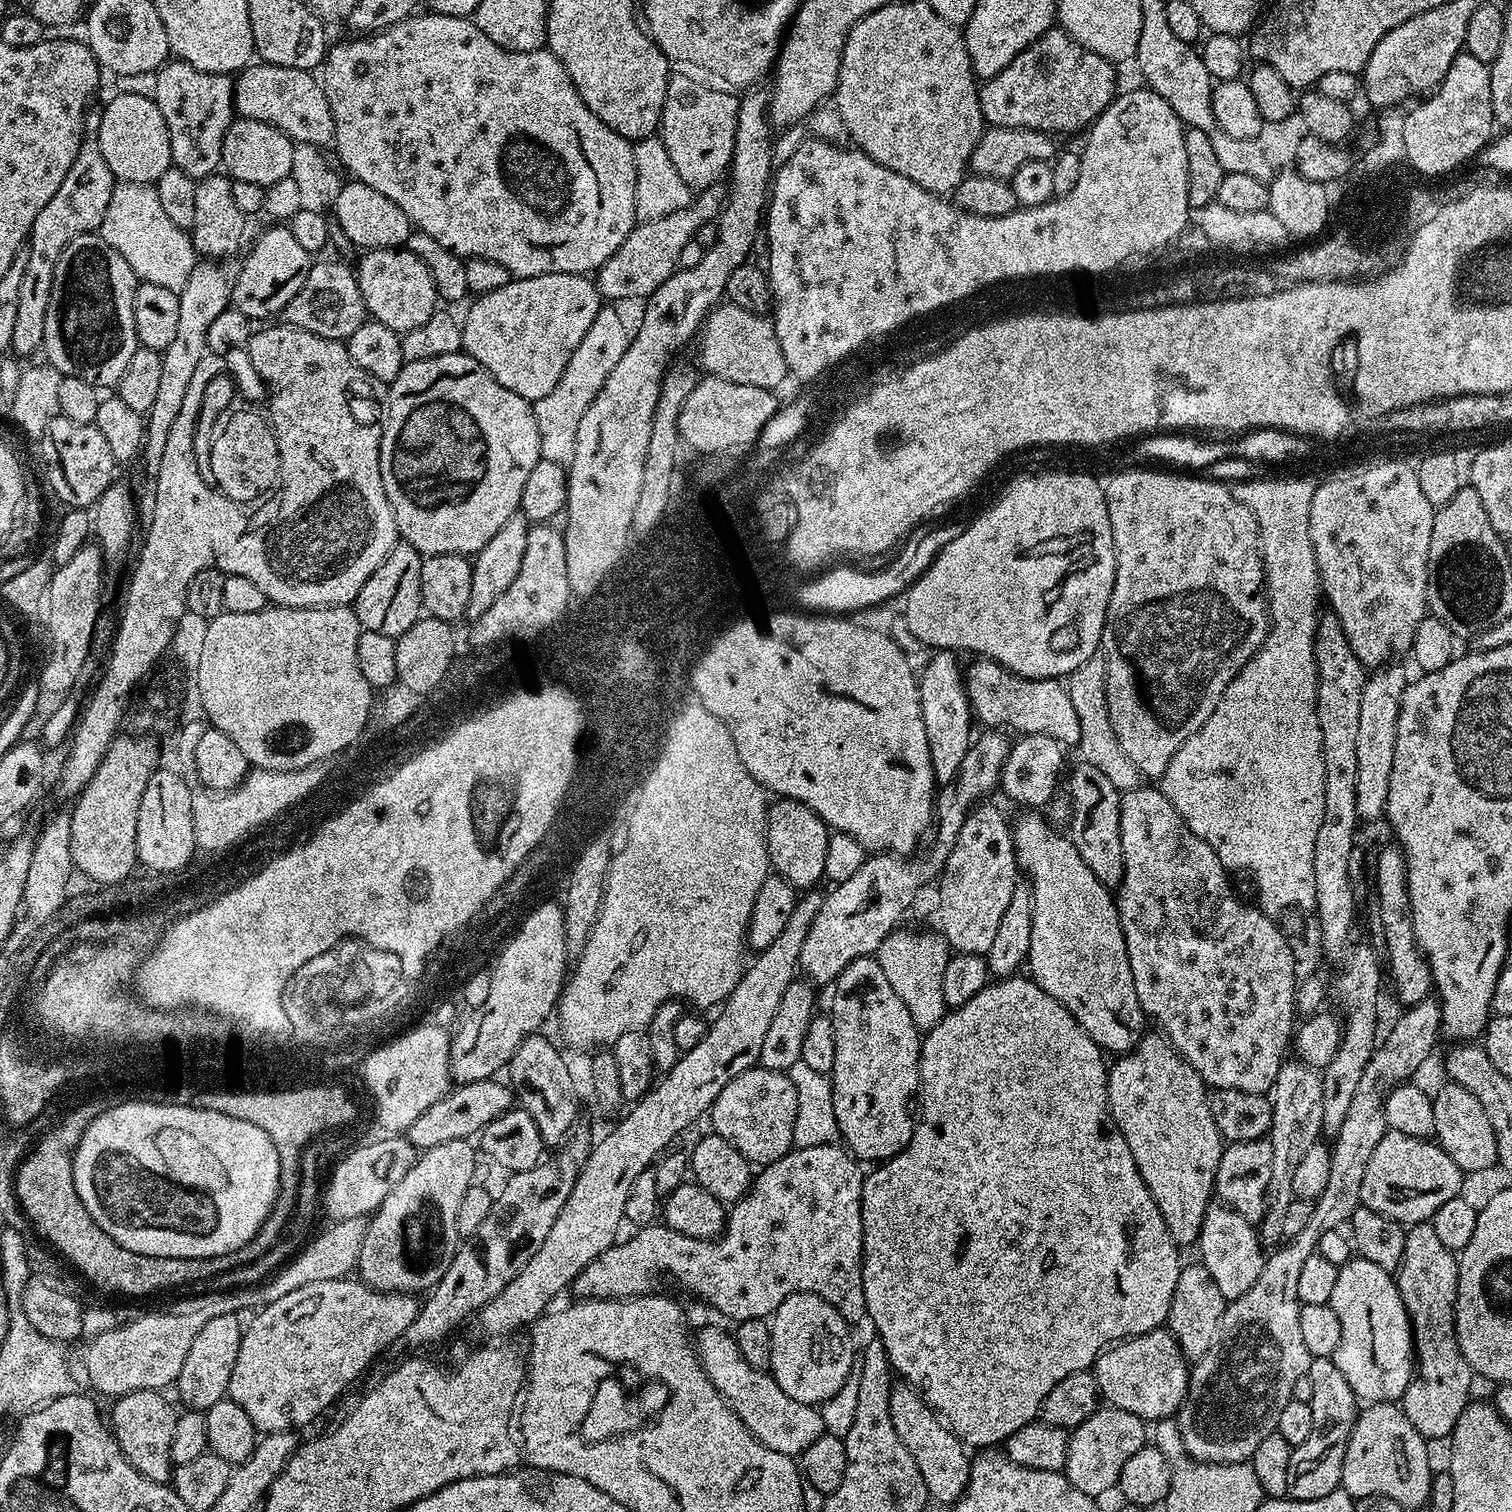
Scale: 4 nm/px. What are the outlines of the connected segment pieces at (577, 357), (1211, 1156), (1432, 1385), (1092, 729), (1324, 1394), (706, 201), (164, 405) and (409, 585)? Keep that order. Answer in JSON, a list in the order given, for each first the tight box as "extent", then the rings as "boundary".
[{"extent":[533,305,631,468],"boundary":[[[603,305],[595,315],[589,330],[578,344],[570,361],[566,364],[566,370],[546,397],[533,401],[535,421],[538,424],[539,446],[541,459],[556,462],[567,468],[574,460],[575,447],[577,445],[578,423],[587,406],[597,396],[598,390],[610,376],[619,359],[625,354],[631,340],[630,328],[628,328],[614,309],[613,305]]]},{"extent":[1108,1034,1226,1246],"boundary":[[[1148,1034],[1141,1035],[1140,1041],[1138,1041],[1131,1052],[1113,1059],[1116,1060],[1114,1062],[1111,1061],[1108,1070],[1108,1109],[1112,1115],[1112,1120],[1116,1124],[1116,1129],[1120,1131],[1122,1138],[1126,1138],[1126,1146],[1130,1146],[1130,1154],[1134,1154],[1134,1162],[1138,1166],[1138,1170],[1142,1174],[1142,1178],[1146,1182],[1146,1186],[1150,1190],[1150,1194],[1154,1198],[1154,1202],[1166,1222],[1172,1240],[1177,1246],[1184,1246],[1184,1244],[1195,1245],[1200,1239],[1202,1218],[1206,1214],[1208,1205],[1213,1203],[1214,1200],[1216,1171],[1218,1170],[1218,1162],[1224,1153],[1226,1141],[1224,1137],[1220,1135],[1218,1126],[1216,1126],[1214,1122],[1214,1115],[1211,1114],[1211,1106],[1209,1104],[1210,1089],[1208,1085],[1204,1083],[1203,1078],[1194,1070],[1194,1066],[1190,1066],[1176,1053],[1175,1048],[1164,1039],[1163,1035],[1155,1035],[1156,1036],[1148,1036]]]},{"extent":[1395,1222,1474,1441],"boundary":[[[1430,1222],[1411,1225],[1405,1231],[1406,1250],[1395,1277],[1400,1297],[1412,1321],[1415,1368],[1402,1397],[1402,1407],[1410,1426],[1425,1441],[1451,1437],[1458,1414],[1470,1402],[1474,1373],[1460,1349],[1456,1336],[1457,1257],[1438,1238]]]},{"extent":[1065,652,1142,792],"boundary":[[[1097,652],[1086,660],[1067,677],[1065,688],[1070,694],[1070,702],[1077,711],[1079,722],[1079,742],[1076,750],[1080,752],[1081,761],[1090,766],[1095,766],[1110,779],[1116,789],[1121,792],[1139,787],[1142,777],[1137,767],[1130,758],[1125,756],[1110,725],[1109,708],[1105,694],[1105,658],[1103,653]]]},{"extent":[1288,1355,1358,1500],"boundary":[[[1317,1355],[1308,1368],[1310,1386],[1314,1390],[1314,1398],[1309,1402],[1310,1410],[1314,1410],[1314,1430],[1310,1430],[1310,1438],[1292,1450],[1290,1454],[1290,1470],[1288,1471],[1288,1496],[1294,1500],[1313,1500],[1322,1498],[1334,1491],[1332,1484],[1323,1484],[1320,1480],[1310,1480],[1328,1474],[1335,1477],[1337,1464],[1344,1459],[1343,1447],[1347,1444],[1352,1427],[1358,1415],[1358,1401],[1350,1390],[1350,1382],[1342,1378],[1342,1370],[1338,1370],[1335,1359]]]},{"extent":[594,183,726,302],"boundary":[[[723,183],[714,184],[695,193],[692,203],[674,214],[662,214],[662,218],[641,220],[630,230],[626,242],[610,254],[610,258],[595,273],[594,283],[600,289],[601,297],[608,302],[616,300],[640,300],[651,296],[666,278],[678,268],[678,254],[686,247],[686,242],[696,238],[696,231],[713,223],[724,207],[726,188]]]},{"extent":[142,258,239,474],"boundary":[[[204,258],[190,270],[190,278],[180,291],[178,306],[178,331],[175,332],[170,346],[162,353],[162,374],[159,389],[154,397],[154,406],[146,413],[144,426],[144,447],[142,461],[148,474],[155,474],[162,462],[162,449],[166,446],[166,437],[170,434],[170,426],[174,426],[174,418],[178,418],[178,410],[186,395],[190,377],[202,362],[204,353],[209,351],[207,330],[214,323],[214,318],[230,308],[232,302],[232,284],[238,278],[239,263],[232,258]]]},{"extent":[354,542,424,638],"boundary":[[[397,542],[386,554],[382,566],[366,578],[362,590],[358,590],[354,601],[354,611],[363,630],[375,630],[393,638],[410,630],[422,616],[420,587],[422,586],[422,566],[424,556],[414,547]]]}]

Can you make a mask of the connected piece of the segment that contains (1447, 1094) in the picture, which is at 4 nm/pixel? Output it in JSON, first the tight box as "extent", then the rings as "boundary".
{"extent":[1432,1082,1497,1174],"boundary":[[[1444,1082],[1444,1085],[1434,1092],[1432,1105],[1436,1127],[1435,1139],[1440,1147],[1446,1150],[1446,1154],[1454,1158],[1456,1165],[1465,1174],[1484,1172],[1491,1164],[1497,1163],[1494,1130],[1490,1130],[1490,1118],[1486,1118],[1486,1110],[1482,1110],[1482,1102],[1478,1102],[1478,1098],[1470,1094],[1470,1090],[1451,1082]]]}

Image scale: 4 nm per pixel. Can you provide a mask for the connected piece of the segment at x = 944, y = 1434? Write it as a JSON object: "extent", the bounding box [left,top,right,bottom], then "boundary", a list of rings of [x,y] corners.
{"extent":[890,1382,972,1506],"boundary":[[[907,1382],[893,1383],[890,1390],[890,1422],[894,1422],[894,1431],[898,1438],[902,1438],[902,1446],[910,1450],[910,1458],[914,1458],[918,1471],[922,1473],[929,1497],[945,1506],[955,1504],[964,1495],[970,1478],[972,1462],[969,1449]]]}

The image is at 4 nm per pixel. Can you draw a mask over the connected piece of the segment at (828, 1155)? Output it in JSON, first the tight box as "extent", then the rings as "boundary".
{"extent":[570,1143,868,1322],"boundary":[[[839,1143],[793,1147],[792,1151],[787,1152],[782,1158],[778,1158],[774,1162],[763,1165],[755,1173],[754,1179],[748,1189],[748,1193],[741,1200],[735,1201],[731,1205],[730,1211],[726,1216],[726,1223],[723,1232],[719,1236],[711,1240],[703,1240],[702,1238],[690,1238],[686,1234],[682,1234],[678,1230],[669,1228],[663,1222],[653,1222],[637,1227],[636,1232],[629,1240],[621,1239],[619,1242],[612,1244],[606,1250],[602,1250],[602,1254],[598,1254],[598,1258],[594,1258],[594,1262],[590,1262],[590,1266],[586,1266],[582,1270],[582,1274],[578,1274],[578,1278],[574,1278],[570,1292],[580,1300],[627,1300],[630,1296],[647,1296],[653,1291],[652,1288],[659,1282],[660,1276],[669,1276],[676,1284],[681,1284],[686,1291],[692,1296],[697,1296],[700,1300],[705,1300],[712,1308],[717,1308],[724,1316],[729,1316],[732,1322],[741,1320],[762,1320],[771,1317],[773,1312],[778,1310],[778,1306],[782,1306],[782,1302],[790,1294],[798,1294],[799,1292],[809,1292],[818,1298],[822,1298],[826,1302],[830,1302],[830,1306],[834,1306],[834,1310],[838,1310],[838,1314],[842,1314],[842,1318],[849,1322],[855,1320],[864,1320],[868,1307],[866,1306],[866,1290],[862,1290],[862,1266],[864,1265],[864,1235],[862,1234],[862,1186],[864,1185],[865,1173],[860,1172],[861,1165],[855,1156],[848,1151],[847,1147],[841,1146]]]}

